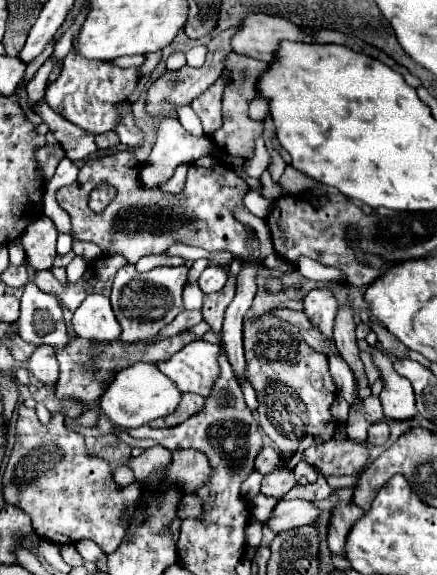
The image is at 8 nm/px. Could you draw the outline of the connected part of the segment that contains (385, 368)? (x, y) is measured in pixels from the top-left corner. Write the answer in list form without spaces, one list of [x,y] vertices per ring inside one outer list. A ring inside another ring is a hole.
[[[359,340],[359,348],[371,352],[373,364],[377,366],[381,380],[383,380],[383,390],[381,390],[381,404],[383,404],[383,412],[387,418],[393,420],[407,420],[413,418],[417,414],[415,408],[415,394],[413,394],[413,386],[409,384],[409,380],[405,380],[403,376],[399,376],[393,370],[393,362],[387,354],[383,354],[381,350],[377,350],[375,346],[369,346],[365,340]]]

